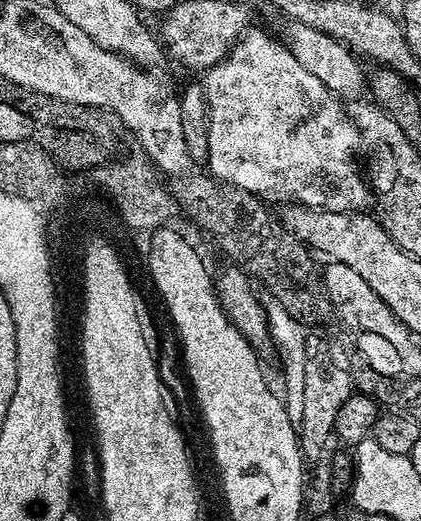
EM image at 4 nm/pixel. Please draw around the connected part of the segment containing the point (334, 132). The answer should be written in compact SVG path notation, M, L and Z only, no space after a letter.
M255 28L249 29L241 37L240 41L229 50L228 55L203 71L202 85L204 98L208 101L208 157L206 170L219 182L237 186L246 192L256 194L261 200L268 198L288 198L293 203L302 206L314 206L317 210L329 210L330 212L360 212L370 202L370 187L362 173L361 163L358 161L358 147L360 145L360 133L356 131L356 125L352 123L351 113L340 107L341 99L328 90L326 84L318 80L313 73L308 72L298 64L298 60L289 52L283 41L274 42L268 35Z

